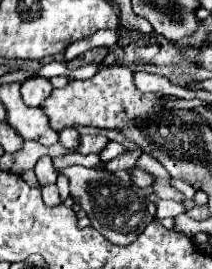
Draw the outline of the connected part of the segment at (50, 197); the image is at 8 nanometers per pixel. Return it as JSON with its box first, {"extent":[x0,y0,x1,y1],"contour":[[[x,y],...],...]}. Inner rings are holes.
{"extent":[41,185,63,207],"contour":[[[57,185],[41,187],[41,191],[43,191],[43,201],[45,201],[47,207],[57,207],[57,205],[63,203],[61,197],[59,197],[59,189],[57,189]]]}

